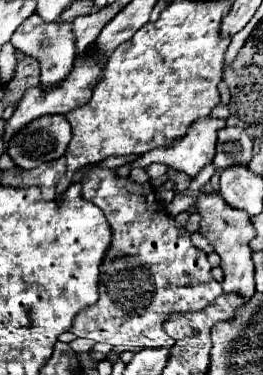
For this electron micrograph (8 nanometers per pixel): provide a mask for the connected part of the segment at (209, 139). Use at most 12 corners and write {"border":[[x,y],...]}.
{"border":[[198,119],[184,137],[128,165],[164,163],[196,177],[212,163],[226,121]]}

